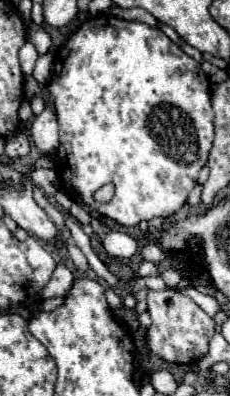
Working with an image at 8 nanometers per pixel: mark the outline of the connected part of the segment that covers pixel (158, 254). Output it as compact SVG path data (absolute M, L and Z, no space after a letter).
M149 241L143 249L139 249L139 255L141 255L141 259L145 259L145 261L151 261L151 263L161 263L161 261L165 261L167 259L167 255L165 255L165 251L157 245L157 241Z

